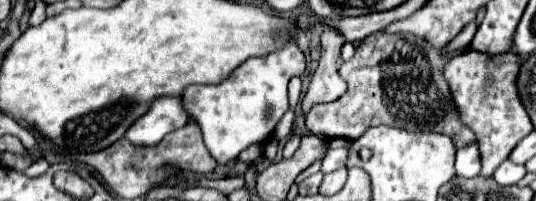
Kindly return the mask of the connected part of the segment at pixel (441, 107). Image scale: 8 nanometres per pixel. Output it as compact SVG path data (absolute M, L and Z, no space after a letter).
M371 34L359 44L355 56L339 68L341 78L347 82L345 94L335 102L313 106L305 116L305 124L317 136L343 136L347 140L357 140L367 128L381 124L407 130L429 126L435 128L437 134L451 136L455 146L465 146L475 138L475 134L461 122L443 76L445 64L461 52L465 50L459 48L445 52L443 48L429 46L423 38L413 34Z

